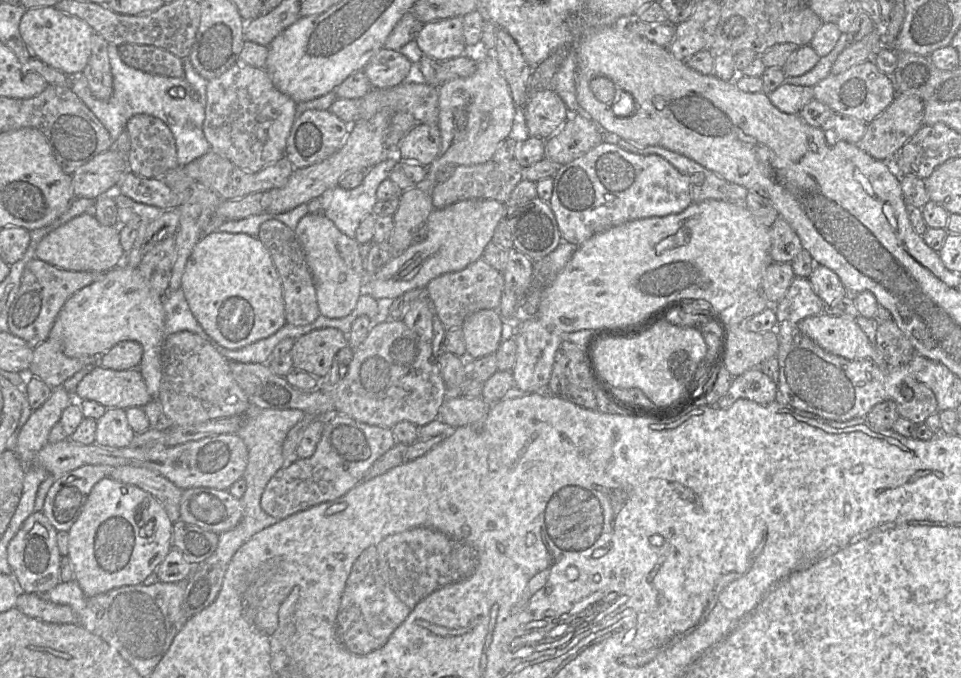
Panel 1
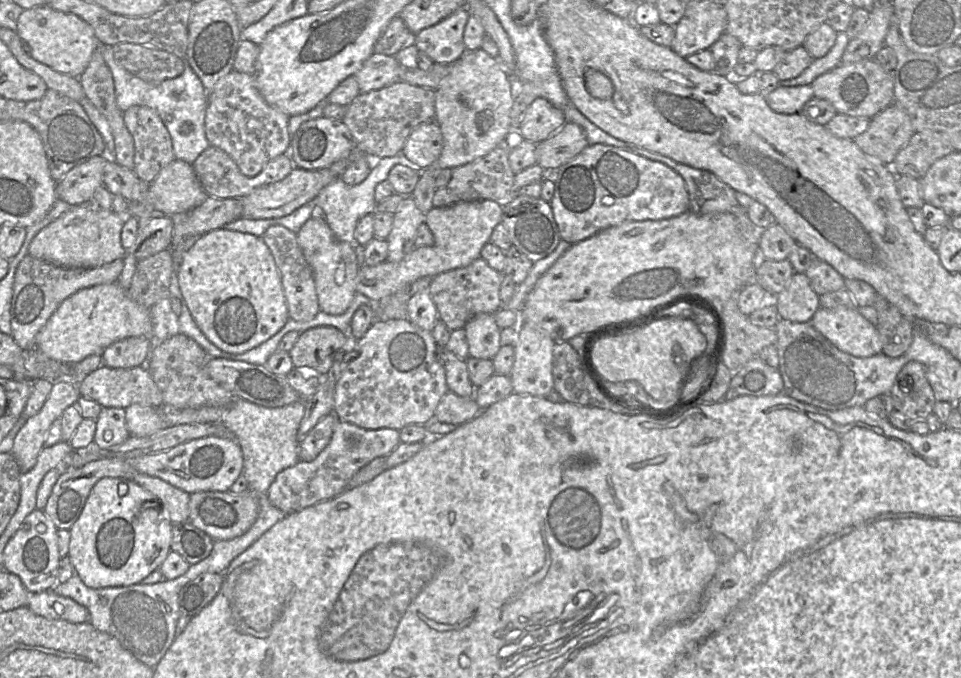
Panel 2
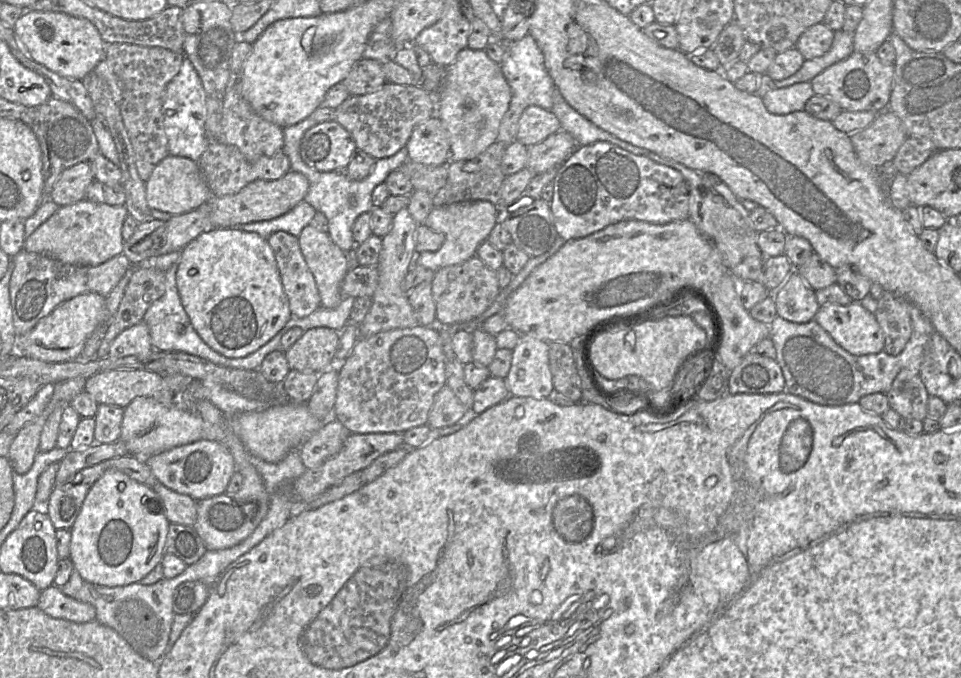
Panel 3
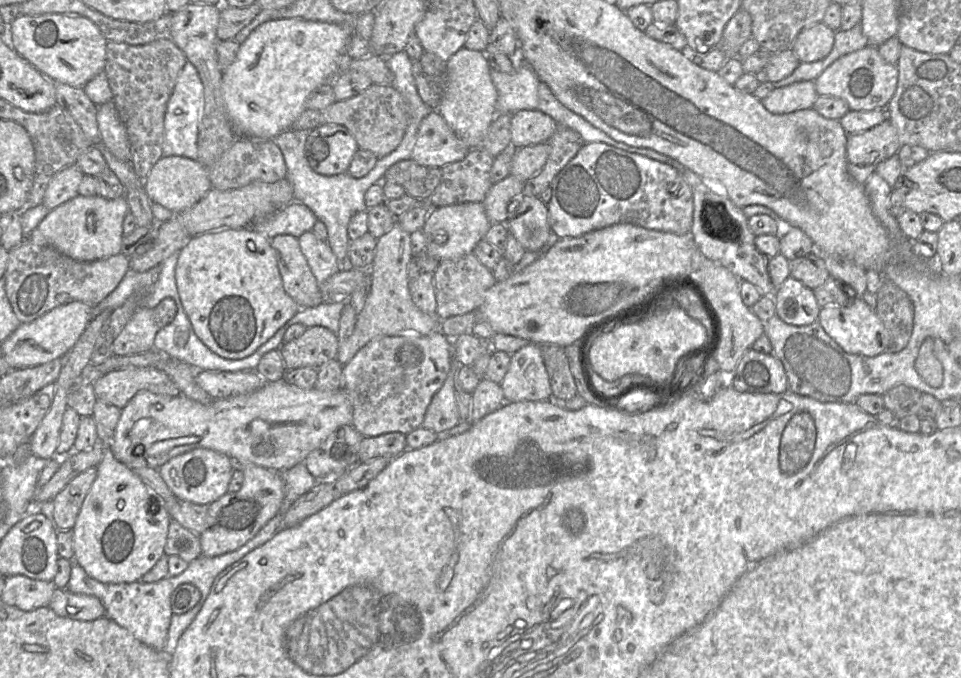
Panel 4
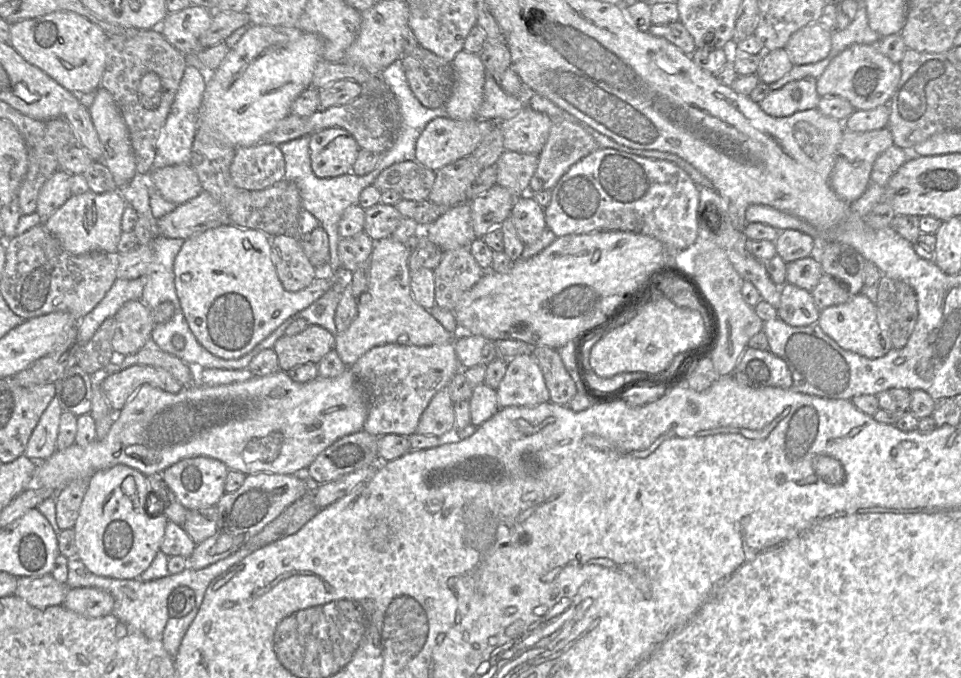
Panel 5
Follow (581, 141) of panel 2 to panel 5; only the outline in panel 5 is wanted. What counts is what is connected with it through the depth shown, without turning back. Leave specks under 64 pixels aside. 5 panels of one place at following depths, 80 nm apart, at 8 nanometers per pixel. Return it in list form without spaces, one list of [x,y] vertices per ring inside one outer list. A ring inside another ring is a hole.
[[[504,151],[495,163],[497,184],[517,197],[528,193],[530,180],[538,166],[538,156]]]

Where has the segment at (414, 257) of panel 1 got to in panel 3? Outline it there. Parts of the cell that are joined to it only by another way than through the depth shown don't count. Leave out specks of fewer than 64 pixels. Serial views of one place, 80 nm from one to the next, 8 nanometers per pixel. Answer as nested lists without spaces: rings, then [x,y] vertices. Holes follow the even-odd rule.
[[[486,200],[466,201],[432,208],[423,222],[433,231],[442,233],[444,242],[437,251],[417,253],[414,264],[421,265],[436,272],[437,270],[460,264],[476,255],[477,248],[487,240],[495,224],[501,220],[498,206]],[[352,262],[342,285],[343,297],[353,296],[372,297],[378,284],[378,270],[376,266],[360,266]]]

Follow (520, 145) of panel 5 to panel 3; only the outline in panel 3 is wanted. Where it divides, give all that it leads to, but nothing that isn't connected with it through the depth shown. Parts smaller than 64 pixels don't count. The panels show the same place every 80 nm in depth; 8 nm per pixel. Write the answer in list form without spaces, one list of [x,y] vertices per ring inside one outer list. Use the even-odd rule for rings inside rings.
[[[531,105],[519,119],[516,140],[531,147],[560,130],[561,123],[551,110]]]

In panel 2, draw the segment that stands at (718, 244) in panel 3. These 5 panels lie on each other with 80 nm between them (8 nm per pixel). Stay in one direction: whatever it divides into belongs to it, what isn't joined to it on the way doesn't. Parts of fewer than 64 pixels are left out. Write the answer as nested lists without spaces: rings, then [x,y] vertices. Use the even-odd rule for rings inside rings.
[[[642,149],[642,156],[664,163],[683,177],[692,212],[701,215],[729,212],[737,217],[748,217],[747,208],[736,199],[736,191],[712,172],[676,162],[647,149]]]

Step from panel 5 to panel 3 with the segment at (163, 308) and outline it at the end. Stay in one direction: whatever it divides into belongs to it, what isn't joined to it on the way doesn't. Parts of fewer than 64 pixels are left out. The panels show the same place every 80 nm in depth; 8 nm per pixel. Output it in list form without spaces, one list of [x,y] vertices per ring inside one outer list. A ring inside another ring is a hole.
[[[144,321],[124,329],[111,342],[108,356],[149,358],[153,353],[150,331]]]

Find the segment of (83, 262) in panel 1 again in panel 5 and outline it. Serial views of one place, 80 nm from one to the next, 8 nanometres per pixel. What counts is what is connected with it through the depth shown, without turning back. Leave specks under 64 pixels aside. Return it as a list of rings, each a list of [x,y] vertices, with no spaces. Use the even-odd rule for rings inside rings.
[[[88,190],[72,194],[69,199],[43,221],[45,228],[55,236],[62,247],[74,254],[116,252],[122,229],[121,220],[127,202],[119,190],[95,193]]]

